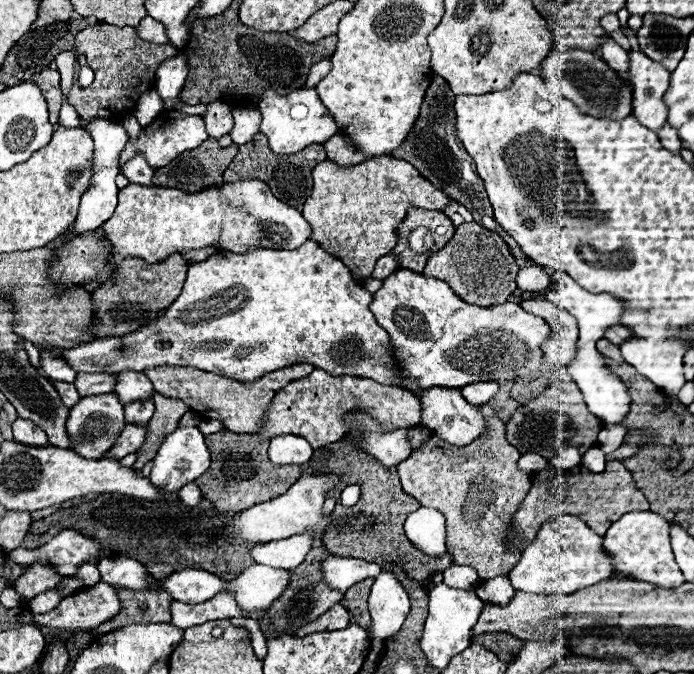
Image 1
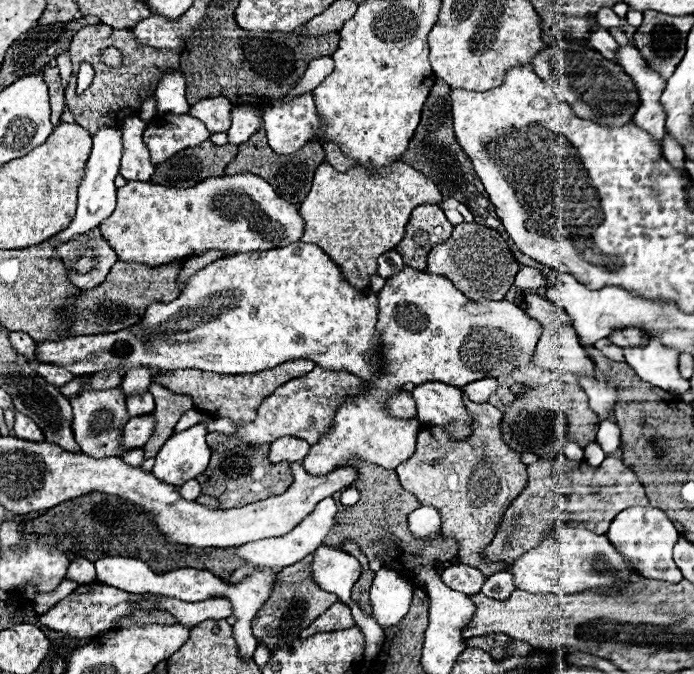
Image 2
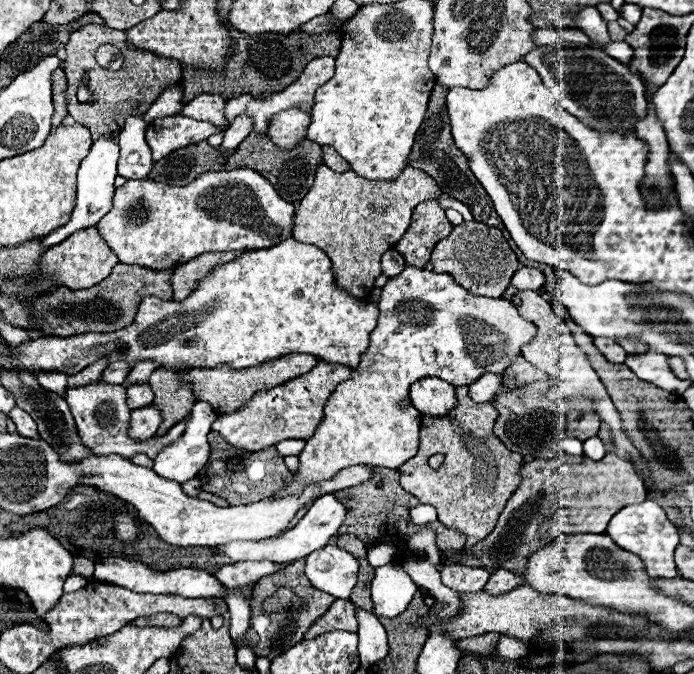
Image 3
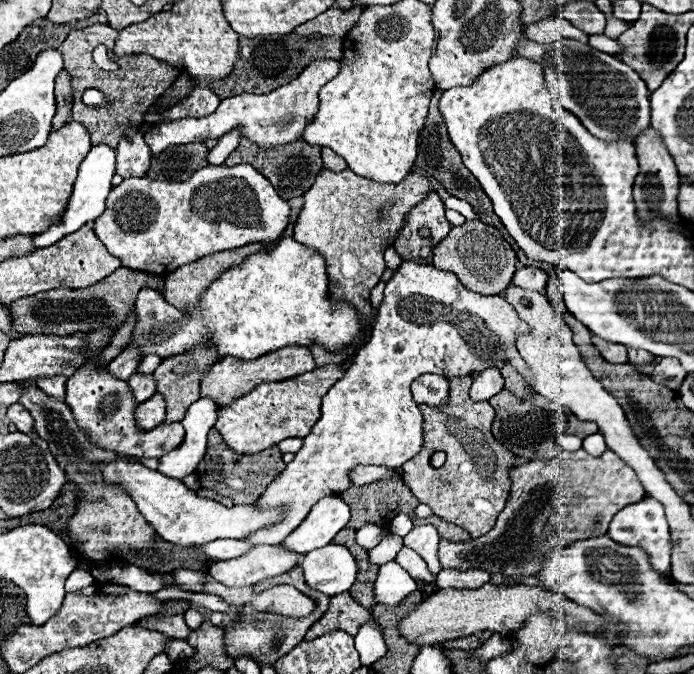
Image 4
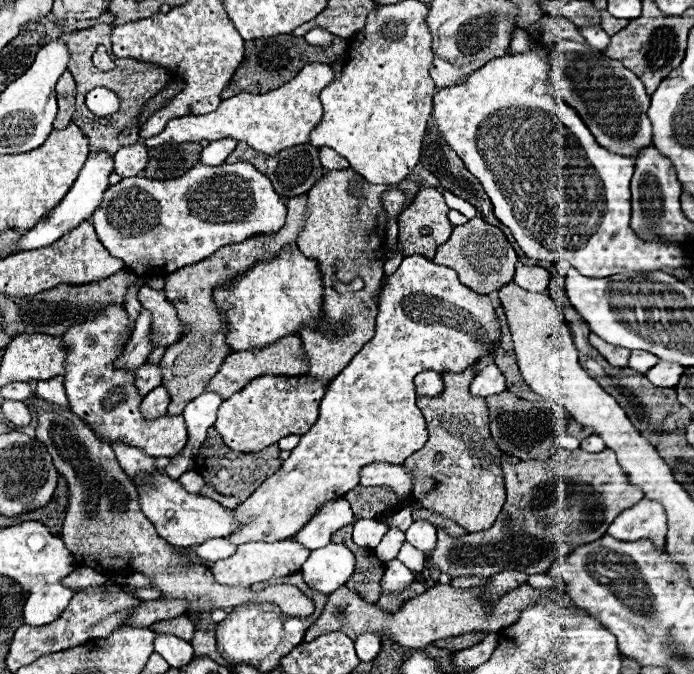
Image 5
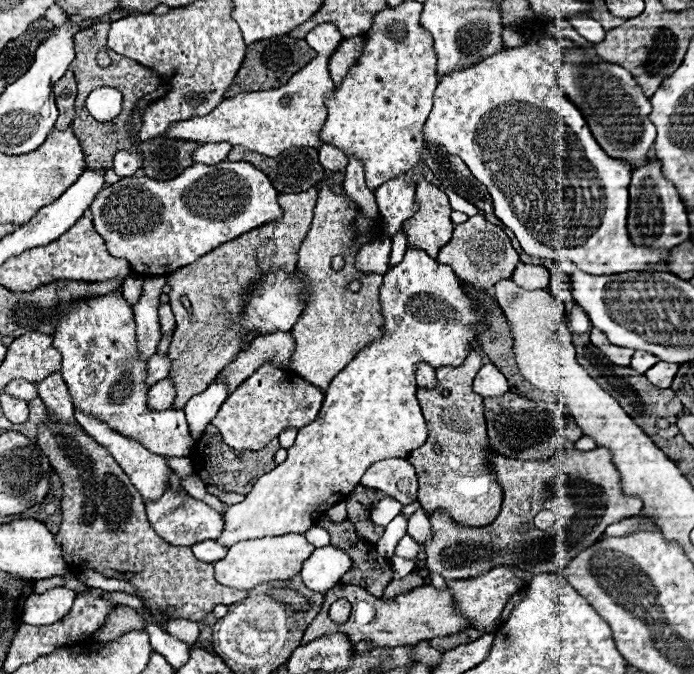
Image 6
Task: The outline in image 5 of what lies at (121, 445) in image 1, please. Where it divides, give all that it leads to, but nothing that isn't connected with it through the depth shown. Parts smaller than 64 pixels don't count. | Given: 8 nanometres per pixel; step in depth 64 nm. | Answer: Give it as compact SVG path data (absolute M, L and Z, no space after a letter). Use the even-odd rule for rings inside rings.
M158 386L156 390L152 390L140 404L140 412L146 420L156 420L158 416L164 416L166 414L166 408L168 408L168 402L170 402L170 396L166 390L162 390L162 386Z

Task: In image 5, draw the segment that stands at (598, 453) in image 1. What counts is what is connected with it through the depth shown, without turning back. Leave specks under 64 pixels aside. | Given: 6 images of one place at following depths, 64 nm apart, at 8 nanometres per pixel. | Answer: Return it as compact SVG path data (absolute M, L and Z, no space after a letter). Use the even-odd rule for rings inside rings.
M592 434L592 436L588 436L588 438L582 440L580 448L582 448L582 450L588 450L588 452L600 452L600 450L604 450L606 446L604 446L602 438L598 438L596 434Z

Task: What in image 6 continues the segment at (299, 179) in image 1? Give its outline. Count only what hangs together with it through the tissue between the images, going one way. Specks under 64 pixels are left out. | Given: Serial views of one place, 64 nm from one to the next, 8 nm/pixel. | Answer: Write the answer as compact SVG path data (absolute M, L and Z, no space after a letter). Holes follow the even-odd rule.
M234 146L228 154L230 162L250 162L262 170L280 194L296 194L316 186L324 178L316 148L290 148L276 158Z

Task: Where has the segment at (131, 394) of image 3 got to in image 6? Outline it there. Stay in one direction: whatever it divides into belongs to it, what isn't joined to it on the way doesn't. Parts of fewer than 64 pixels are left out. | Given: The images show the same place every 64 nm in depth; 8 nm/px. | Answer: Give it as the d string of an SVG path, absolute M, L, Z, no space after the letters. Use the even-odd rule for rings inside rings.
M154 354L150 360L148 360L148 364L146 364L146 384L148 384L148 388L150 386L154 386L156 382L160 382L160 378L166 378L168 376L168 372L170 372L170 360L168 360L168 356L158 356L158 354Z

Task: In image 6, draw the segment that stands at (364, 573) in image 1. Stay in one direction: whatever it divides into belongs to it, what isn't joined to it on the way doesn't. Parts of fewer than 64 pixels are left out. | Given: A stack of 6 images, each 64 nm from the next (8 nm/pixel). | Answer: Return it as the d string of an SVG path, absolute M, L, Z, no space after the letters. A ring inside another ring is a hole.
M336 546L316 548L302 566L302 580L314 592L328 592L350 570L352 558Z

